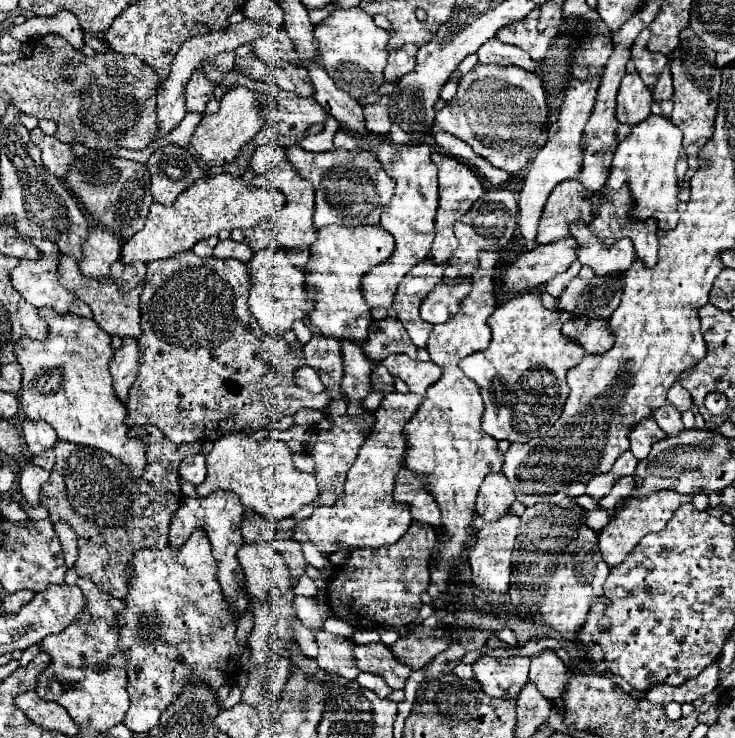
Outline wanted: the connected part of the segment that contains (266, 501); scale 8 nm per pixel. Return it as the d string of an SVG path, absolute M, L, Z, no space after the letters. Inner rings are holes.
M242 432L222 436L214 442L214 450L206 456L206 468L206 480L196 486L200 498L216 490L228 490L240 496L244 508L254 510L272 522L292 518L302 506L312 504L320 494L316 478L312 474L298 472L292 464L290 448L282 440L274 438L254 440Z

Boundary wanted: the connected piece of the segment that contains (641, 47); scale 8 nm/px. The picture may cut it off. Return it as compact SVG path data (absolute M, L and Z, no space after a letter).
M646 28L646 30L636 38L636 42L632 44L630 52L632 52L632 60L634 60L636 70L640 72L642 82L652 90L652 86L656 84L656 78L658 78L660 70L664 68L664 64L668 64L668 58L662 56L662 54L648 52L648 50L646 50L648 38L650 38L650 30Z

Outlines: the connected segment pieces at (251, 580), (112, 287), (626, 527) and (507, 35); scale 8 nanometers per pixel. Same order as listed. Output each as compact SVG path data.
M268 542L242 544L236 556L246 572L246 588L250 598L266 600L270 590L278 590L284 594L290 588L288 566Z
M60 254L60 260L58 260L58 280L60 280L60 284L66 288L66 290L70 290L72 294L76 294L80 300L84 300L90 308L92 308L92 312L94 312L94 320L98 322L98 326L106 332L106 334L110 334L110 336L120 336L122 340L124 338L138 338L140 334L142 334L142 330L140 330L140 290L142 290L142 286L144 284L140 284L140 286L136 286L132 292L128 292L128 294L120 294L120 290L118 290L118 286L112 282L112 278L108 278L108 280L100 280L100 282L96 282L96 280L88 280L88 278L84 278L82 276L82 272L78 270L78 266L76 266L76 260L74 258L68 258L66 254Z
M664 490L664 492L654 492L644 500L628 500L624 510L618 510L616 516L610 520L610 524L600 530L600 538L598 538L598 548L600 554L604 558L604 562L608 564L608 568L616 568L620 566L620 562L624 562L624 558L634 550L634 546L638 546L638 542L650 534L650 532L660 532L672 518L672 514L686 502L692 502L692 496L684 496L678 494L674 490Z
M532 10L526 18L516 20L504 28L498 30L496 38L504 44L514 44L530 54L532 60L542 60L552 44L552 38L558 34L558 28L546 28L544 32L538 32L538 12Z

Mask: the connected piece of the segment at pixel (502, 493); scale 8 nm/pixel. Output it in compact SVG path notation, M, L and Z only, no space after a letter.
M488 474L478 490L476 514L480 514L484 520L496 520L508 512L514 500L516 496L512 494L512 486L506 482L504 474Z

